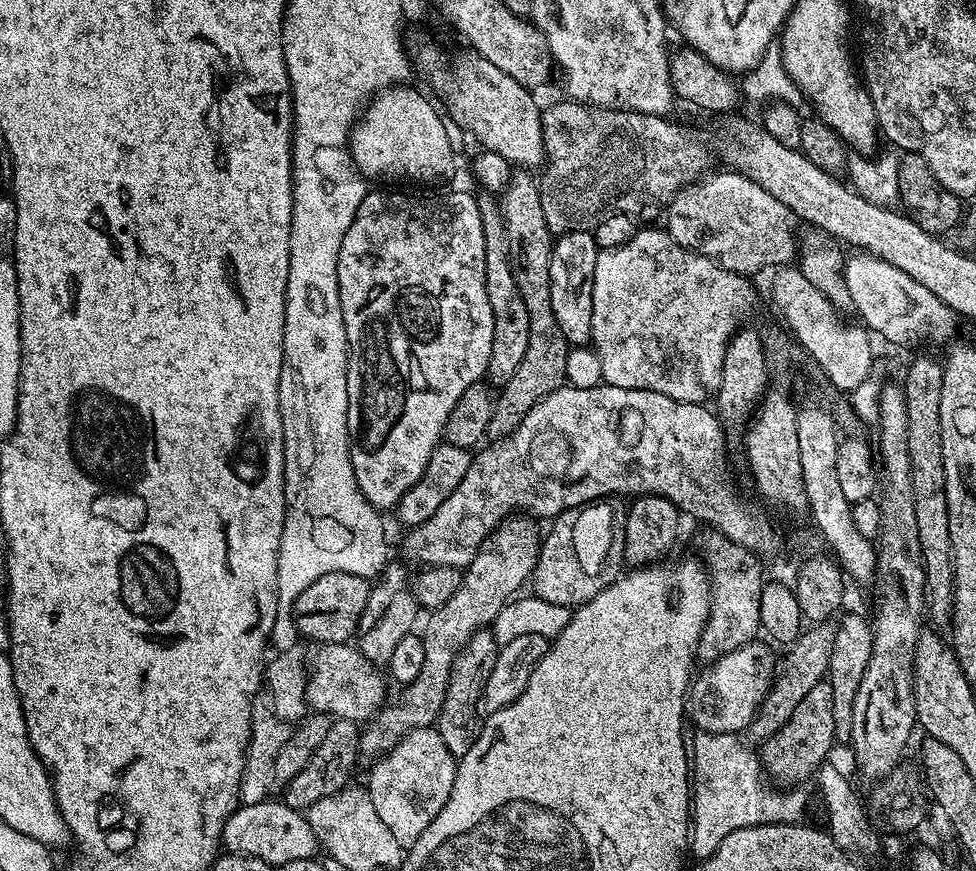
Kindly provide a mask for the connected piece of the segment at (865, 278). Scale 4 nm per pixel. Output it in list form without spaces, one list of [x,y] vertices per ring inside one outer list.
[[[866,250],[857,251],[852,255],[856,256],[849,255],[844,262],[846,290],[850,292],[854,312],[864,319],[861,320],[863,327],[867,328],[869,333],[877,337],[880,335],[892,344],[941,346],[947,345],[957,335],[956,311],[946,306],[946,302],[942,302],[938,294],[926,290],[922,282],[914,282],[910,274],[902,274],[898,266],[890,266],[890,262],[871,256]]]

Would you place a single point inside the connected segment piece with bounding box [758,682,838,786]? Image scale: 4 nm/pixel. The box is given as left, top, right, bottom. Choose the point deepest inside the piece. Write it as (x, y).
(794, 753)

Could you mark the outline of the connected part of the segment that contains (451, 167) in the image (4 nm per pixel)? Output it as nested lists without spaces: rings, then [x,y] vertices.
[[[389,86],[372,97],[363,109],[362,115],[352,125],[352,134],[348,138],[347,146],[352,151],[352,161],[356,163],[356,169],[360,171],[361,176],[369,181],[409,180],[412,184],[447,185],[444,183],[456,172],[458,156],[452,150],[450,140],[446,136],[445,117],[436,113],[437,105],[431,99],[428,101],[422,93],[408,87]]]

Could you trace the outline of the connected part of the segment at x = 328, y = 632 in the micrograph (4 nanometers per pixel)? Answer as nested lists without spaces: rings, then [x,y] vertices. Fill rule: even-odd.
[[[345,572],[322,574],[322,578],[310,582],[310,586],[306,586],[306,590],[302,590],[302,594],[298,594],[292,604],[297,633],[305,641],[316,640],[317,645],[351,641],[362,618],[362,610],[366,610],[369,591],[370,584],[365,577]]]

